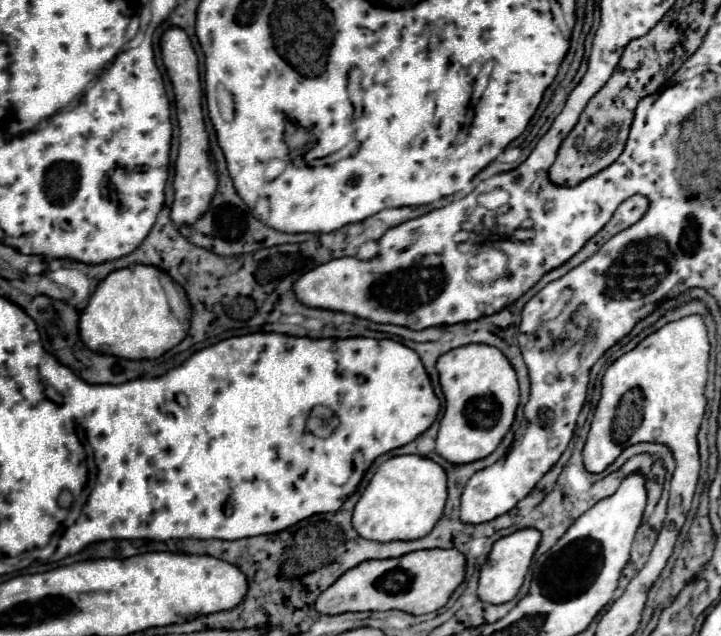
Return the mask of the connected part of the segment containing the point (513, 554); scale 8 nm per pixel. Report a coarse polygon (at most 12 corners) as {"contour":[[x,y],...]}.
{"contour":[[534,528],[494,542],[480,568],[482,602],[518,594],[540,542]]}

